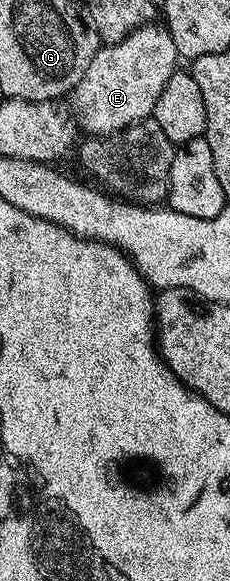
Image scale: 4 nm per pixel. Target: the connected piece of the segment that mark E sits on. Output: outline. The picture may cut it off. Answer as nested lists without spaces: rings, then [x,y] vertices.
[[[147,25],[136,29],[124,41],[108,43],[99,46],[96,57],[84,69],[84,77],[74,86],[72,92],[72,114],[81,130],[87,136],[97,137],[116,134],[126,127],[132,126],[139,120],[149,120],[154,113],[156,101],[164,85],[168,85],[168,77],[176,70],[180,63],[180,56],[176,45],[172,45],[172,37],[165,26]]]

